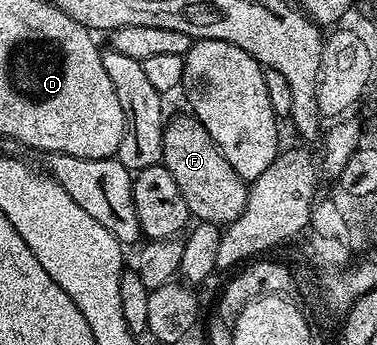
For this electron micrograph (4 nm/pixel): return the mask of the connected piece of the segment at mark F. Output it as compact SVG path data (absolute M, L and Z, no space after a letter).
M193 114L174 115L165 120L162 128L164 145L162 146L161 166L172 173L172 181L176 181L180 189L180 197L184 197L184 205L188 205L191 216L204 223L229 225L236 221L246 208L247 180L241 179L228 165L228 161L220 153L218 146L212 141L208 129L200 125Z

